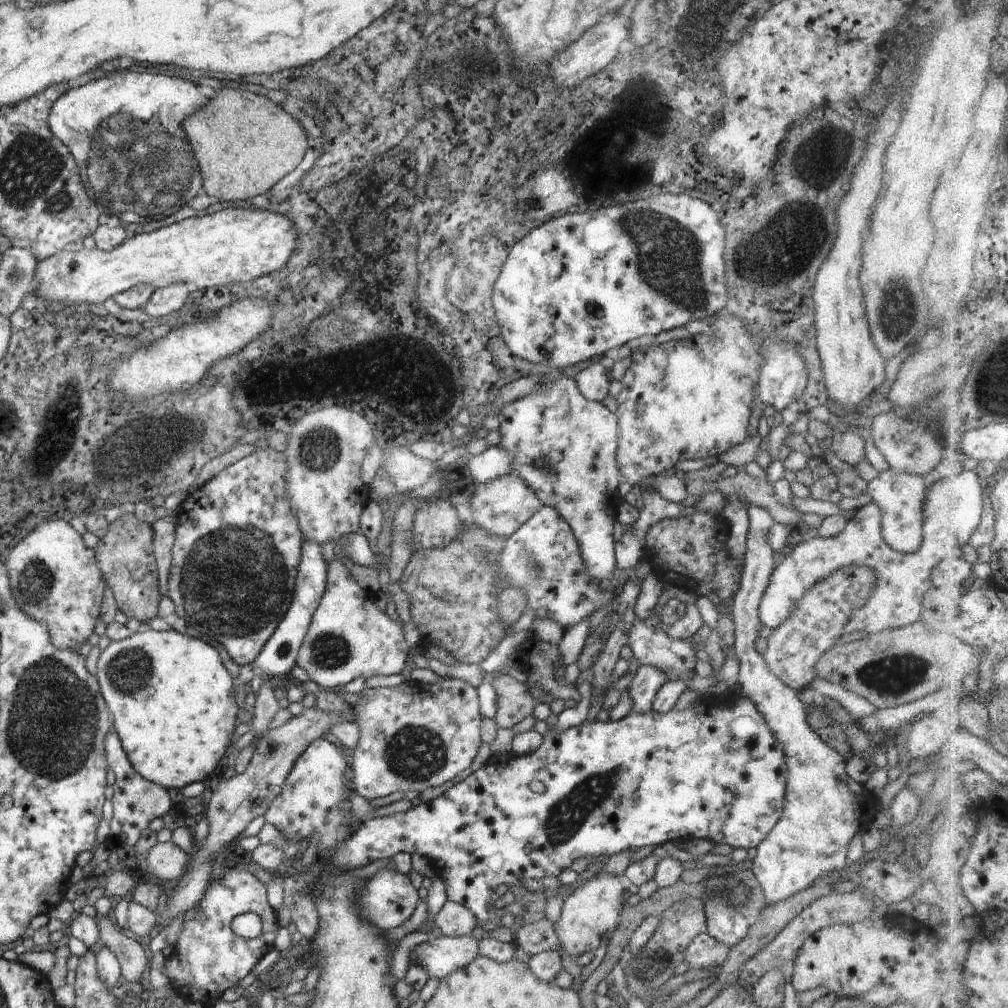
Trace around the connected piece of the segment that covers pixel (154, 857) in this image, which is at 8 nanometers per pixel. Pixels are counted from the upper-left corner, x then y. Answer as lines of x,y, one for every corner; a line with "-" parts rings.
170,841
155,844
140,860
140,868
151,877
174,884
187,872
190,856

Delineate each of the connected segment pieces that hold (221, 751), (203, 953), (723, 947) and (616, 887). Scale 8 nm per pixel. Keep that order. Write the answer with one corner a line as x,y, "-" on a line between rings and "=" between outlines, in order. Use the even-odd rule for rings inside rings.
142,628
123,641
111,642
101,652
96,678
101,695
113,716
123,751
136,772
165,789
182,790
188,784
208,780
232,750
235,725
241,709
235,699
236,683
218,652
203,640
183,635
173,628
158,632
=
233,866
224,876
212,882
203,899
185,912
183,929
176,950
168,954
166,974
171,986
188,1002
202,1002
212,1007
228,988
235,986
275,948
278,919
266,899
266,885
249,871
-
244,913
256,913
262,921
262,934
255,939
240,938
232,930
232,920
=
702,933
692,939
683,952
683,961
690,969
710,968
722,965
728,958
729,946
710,934
=
598,873
584,881
563,902
562,914
554,925
561,948
560,954
566,952
571,958
585,952
594,952
602,940
616,930
621,918
621,911
626,904
628,893
618,879
618,875

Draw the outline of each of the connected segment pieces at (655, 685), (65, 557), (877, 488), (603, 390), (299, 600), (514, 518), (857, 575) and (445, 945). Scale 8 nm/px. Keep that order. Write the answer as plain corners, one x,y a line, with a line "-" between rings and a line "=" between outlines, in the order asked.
640,665
627,690
627,696
632,700
630,713
649,713
653,710
653,698
657,690
666,682
666,675
653,666
=
62,520
40,524
10,551
4,563
17,605
47,626
55,647
78,652
94,633
107,587
95,552
84,545
82,535
=
956,458
954,460
944,460
938,463
938,466
921,477
909,475
898,472
896,469
889,469
888,471
879,472
879,476
867,484
867,493
872,496
872,501
881,508
881,533
884,540
894,550
901,553
911,553
918,550
923,541
923,508
925,494
929,487
936,481
949,477
950,475
962,474
971,466
970,463
962,458
960,464
=
594,362
575,376
579,391
589,401
601,403
608,396
610,372
601,363
=
304,539
301,548
301,557
298,565
293,599
281,623
276,627
272,636
266,641
254,662
262,669
263,676
279,677
290,672
296,665
296,655
306,636
312,615
319,605
327,583
327,564
317,542
=
516,474
497,478
489,483
476,484
472,491
470,503
473,512
470,520
491,535
504,538
514,534
543,505
540,499
536,498
535,490
532,490
526,481
=
852,564
813,585
799,600
791,617
765,639
767,649
762,656
769,671
795,691
809,686
817,676
815,666
818,659
836,645
838,637
844,634
844,625
854,610
861,607
873,593
876,581
875,571
=
472,935
429,938
411,952
410,961
416,961
429,972
429,978
444,978
464,968
482,955
479,940

